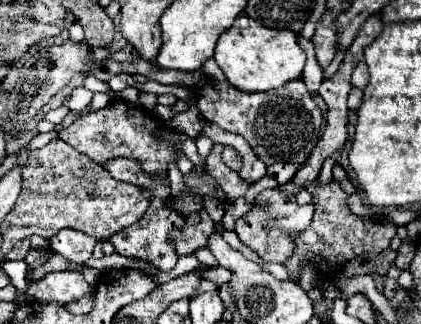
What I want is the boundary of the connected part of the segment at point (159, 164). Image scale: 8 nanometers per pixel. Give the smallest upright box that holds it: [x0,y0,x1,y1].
[59,99,201,173]

